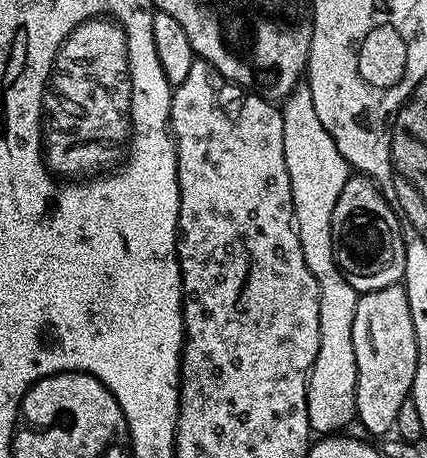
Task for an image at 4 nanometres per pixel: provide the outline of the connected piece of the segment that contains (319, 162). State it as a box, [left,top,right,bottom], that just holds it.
[282,84,358,434]

